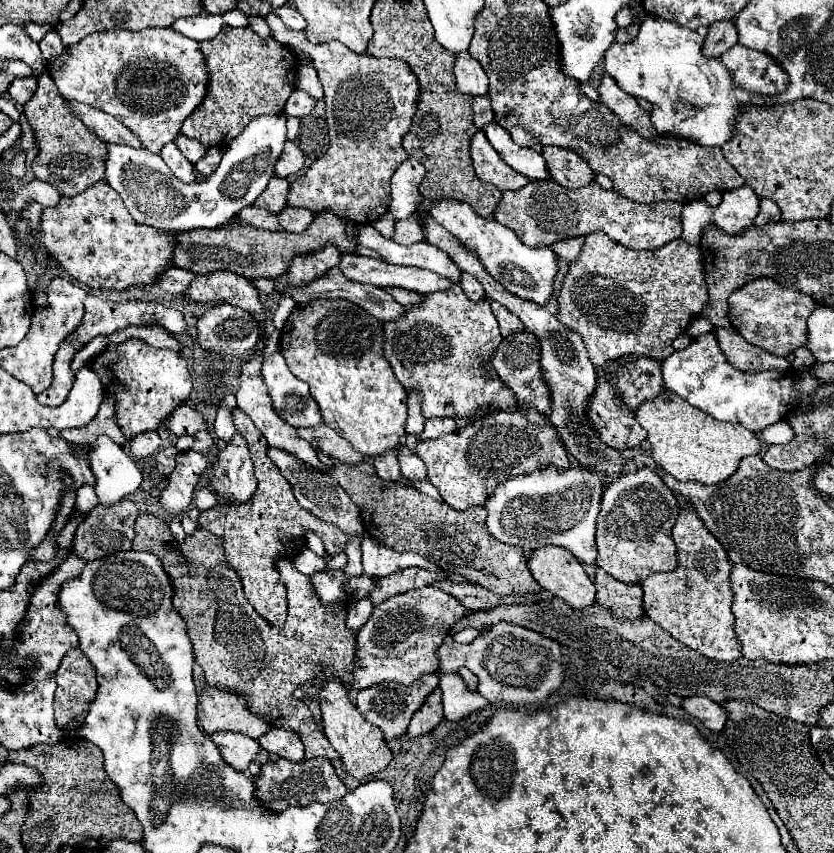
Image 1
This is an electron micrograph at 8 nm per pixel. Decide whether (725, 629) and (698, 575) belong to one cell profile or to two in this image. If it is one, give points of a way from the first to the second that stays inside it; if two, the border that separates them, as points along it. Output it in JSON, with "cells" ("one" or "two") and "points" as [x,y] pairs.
{"cells":"one","points":[[724,626],[719,615]]}

